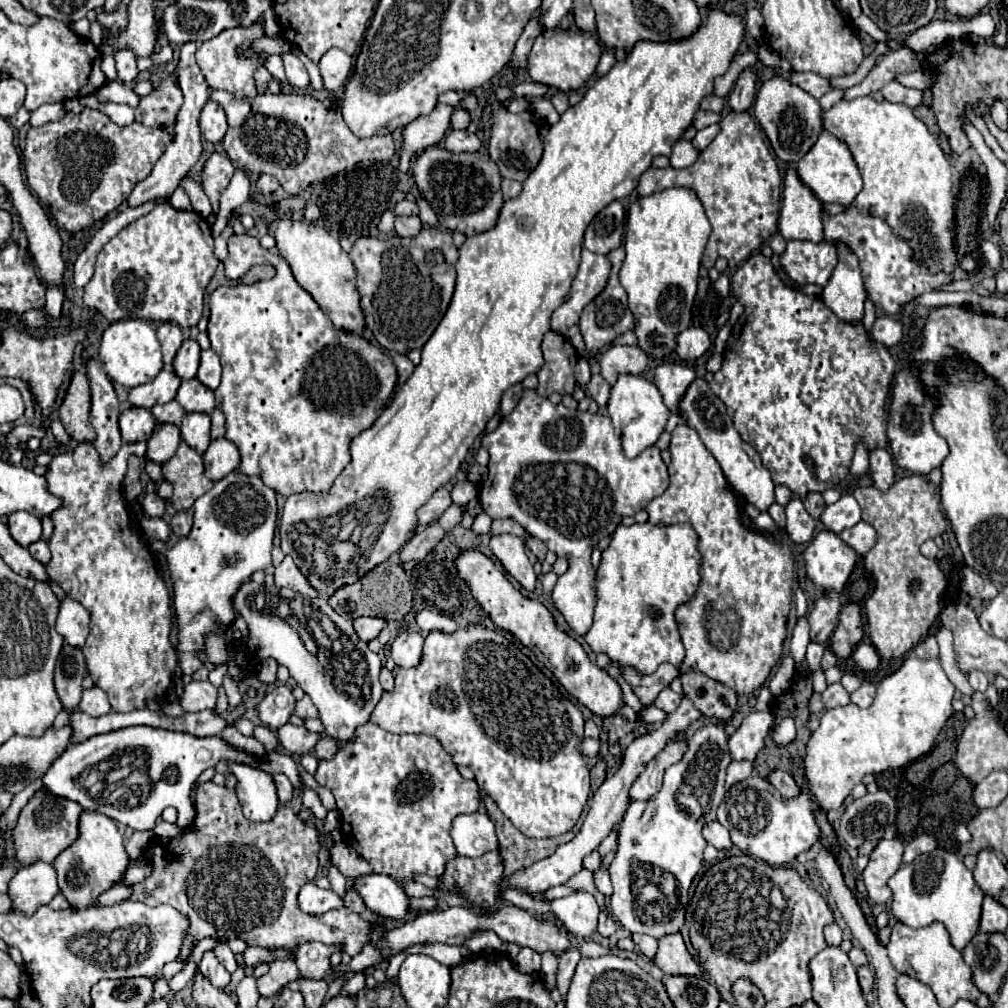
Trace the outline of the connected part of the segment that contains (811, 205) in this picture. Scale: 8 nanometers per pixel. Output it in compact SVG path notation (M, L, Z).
M789 165L785 171L785 187L783 187L783 207L779 213L779 233L783 235L785 241L791 239L807 239L813 243L825 241L823 237L823 219L825 219L825 211L823 211L823 201L819 201L811 189L807 189L807 185L803 185L803 181L799 181L799 175L795 173L795 167Z

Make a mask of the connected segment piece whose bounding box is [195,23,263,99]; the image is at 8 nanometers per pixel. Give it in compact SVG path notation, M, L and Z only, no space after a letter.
M255 23L255 25L243 27L243 29L225 29L217 37L213 37L211 41L205 41L197 49L195 59L197 59L197 65L199 65L199 69L201 69L207 85L209 87L215 87L215 89L225 89L225 91L229 91L229 93L233 93L235 97L241 97L241 99L255 97L257 91L255 91L253 73L259 67L259 61L257 59L239 59L237 47L249 43L255 37L261 37L261 33L263 33L263 27L259 27Z

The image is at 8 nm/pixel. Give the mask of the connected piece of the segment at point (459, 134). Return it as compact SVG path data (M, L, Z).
M451 131L447 135L443 147L451 153L473 153L473 151L479 151L481 141L477 135L469 133L469 131Z

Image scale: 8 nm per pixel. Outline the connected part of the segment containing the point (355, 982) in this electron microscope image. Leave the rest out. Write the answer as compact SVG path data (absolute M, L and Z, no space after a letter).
M365 971L363 973L355 973L349 981L347 981L347 985L343 987L343 995L357 995L361 989L365 989Z

